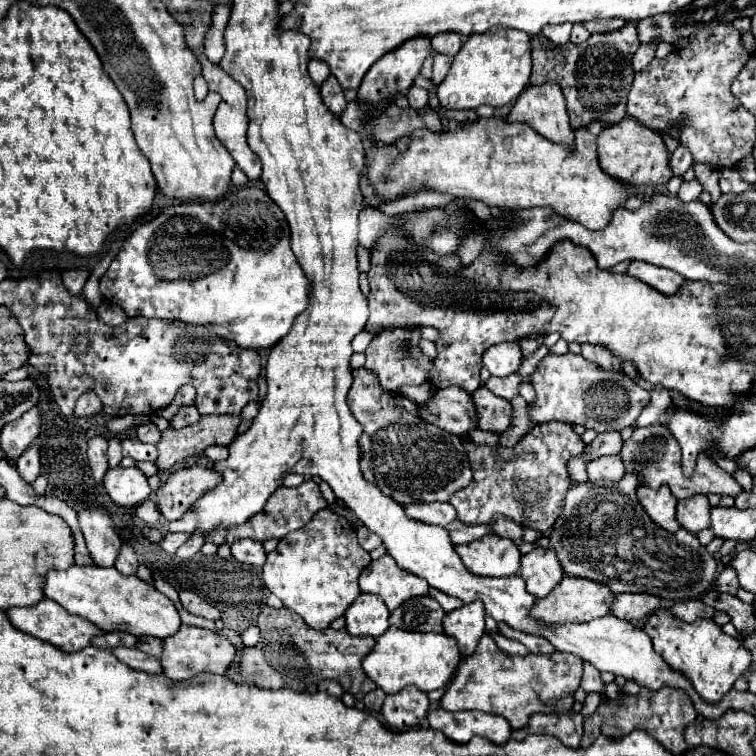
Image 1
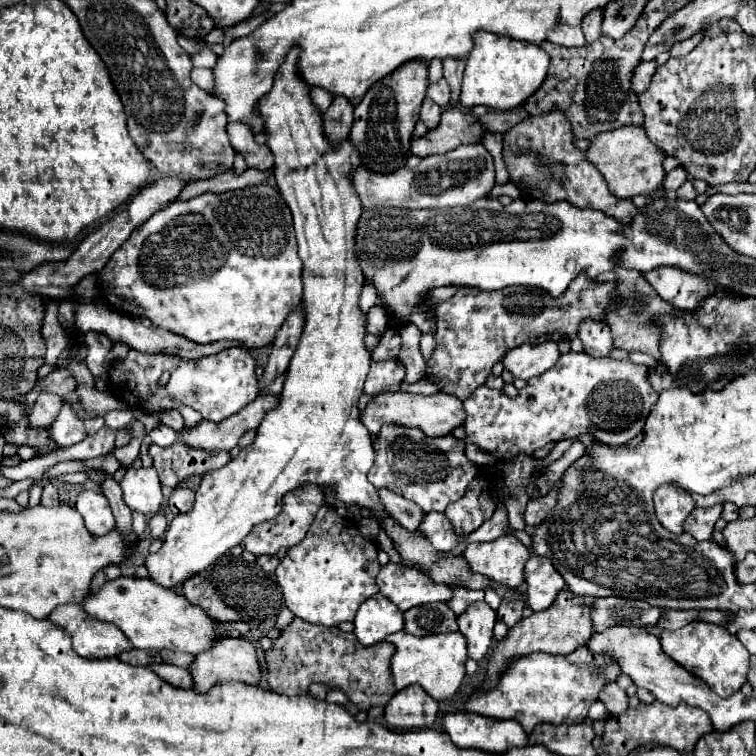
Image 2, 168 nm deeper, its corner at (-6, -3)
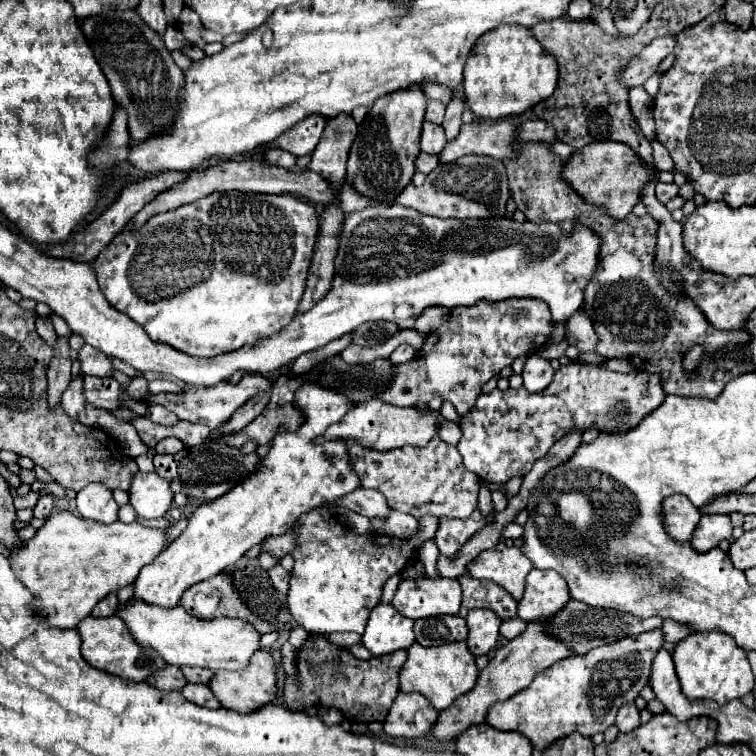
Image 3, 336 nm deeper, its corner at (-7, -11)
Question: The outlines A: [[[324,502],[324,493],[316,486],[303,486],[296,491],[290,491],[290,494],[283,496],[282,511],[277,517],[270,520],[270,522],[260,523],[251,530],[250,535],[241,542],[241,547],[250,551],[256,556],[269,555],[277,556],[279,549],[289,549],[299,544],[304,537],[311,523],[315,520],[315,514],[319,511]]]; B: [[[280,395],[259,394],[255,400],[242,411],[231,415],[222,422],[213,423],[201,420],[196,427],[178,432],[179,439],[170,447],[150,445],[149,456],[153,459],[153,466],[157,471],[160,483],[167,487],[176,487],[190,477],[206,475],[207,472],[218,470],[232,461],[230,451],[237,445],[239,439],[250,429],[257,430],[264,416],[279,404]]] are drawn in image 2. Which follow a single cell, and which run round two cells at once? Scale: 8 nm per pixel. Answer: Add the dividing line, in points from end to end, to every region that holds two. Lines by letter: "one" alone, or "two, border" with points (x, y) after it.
A: one
B: two, border (179, 439), (192, 446), (207, 450), (223, 449), (229, 451)

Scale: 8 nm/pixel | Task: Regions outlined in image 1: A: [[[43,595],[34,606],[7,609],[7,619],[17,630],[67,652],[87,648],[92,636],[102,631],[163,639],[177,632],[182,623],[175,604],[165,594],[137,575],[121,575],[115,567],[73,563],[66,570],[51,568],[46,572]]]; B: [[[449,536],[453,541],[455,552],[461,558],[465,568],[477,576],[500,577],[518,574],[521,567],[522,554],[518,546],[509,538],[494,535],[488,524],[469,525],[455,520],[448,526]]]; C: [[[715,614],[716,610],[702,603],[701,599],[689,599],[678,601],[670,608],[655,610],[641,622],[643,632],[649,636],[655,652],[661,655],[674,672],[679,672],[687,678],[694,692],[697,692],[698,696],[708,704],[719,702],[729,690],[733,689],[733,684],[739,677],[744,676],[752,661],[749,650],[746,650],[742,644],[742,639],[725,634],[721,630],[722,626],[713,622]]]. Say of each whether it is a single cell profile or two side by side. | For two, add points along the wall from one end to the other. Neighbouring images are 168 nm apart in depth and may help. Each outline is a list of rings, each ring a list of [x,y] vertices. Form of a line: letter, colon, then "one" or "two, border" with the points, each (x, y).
A: two, border (44, 597), (54, 599), (66, 611), (88, 619), (101, 631)
B: two, border (493, 535), (485, 535), (481, 539), (456, 543), (454, 545)
C: two, border (669, 609), (683, 620), (689, 622), (698, 618), (712, 619)

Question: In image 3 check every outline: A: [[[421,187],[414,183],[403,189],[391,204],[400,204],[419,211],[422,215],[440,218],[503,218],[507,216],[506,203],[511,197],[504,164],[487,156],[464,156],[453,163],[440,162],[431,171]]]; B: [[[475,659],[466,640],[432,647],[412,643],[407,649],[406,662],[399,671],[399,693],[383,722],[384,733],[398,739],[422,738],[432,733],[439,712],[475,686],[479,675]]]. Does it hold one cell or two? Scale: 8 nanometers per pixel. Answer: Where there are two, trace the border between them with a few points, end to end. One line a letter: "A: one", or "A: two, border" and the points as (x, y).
A: one
B: two, border (399, 692), (417, 691), (439, 711)

